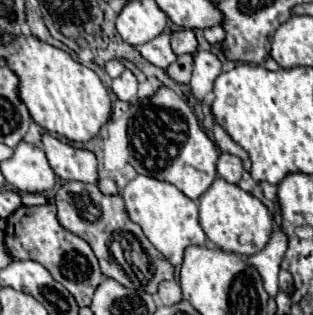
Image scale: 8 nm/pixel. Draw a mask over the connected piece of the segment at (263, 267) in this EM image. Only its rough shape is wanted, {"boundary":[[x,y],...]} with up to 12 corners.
{"boundary":[[286,232],[274,238],[260,254],[244,258],[260,272],[270,296],[278,294],[280,262],[288,248]]}

